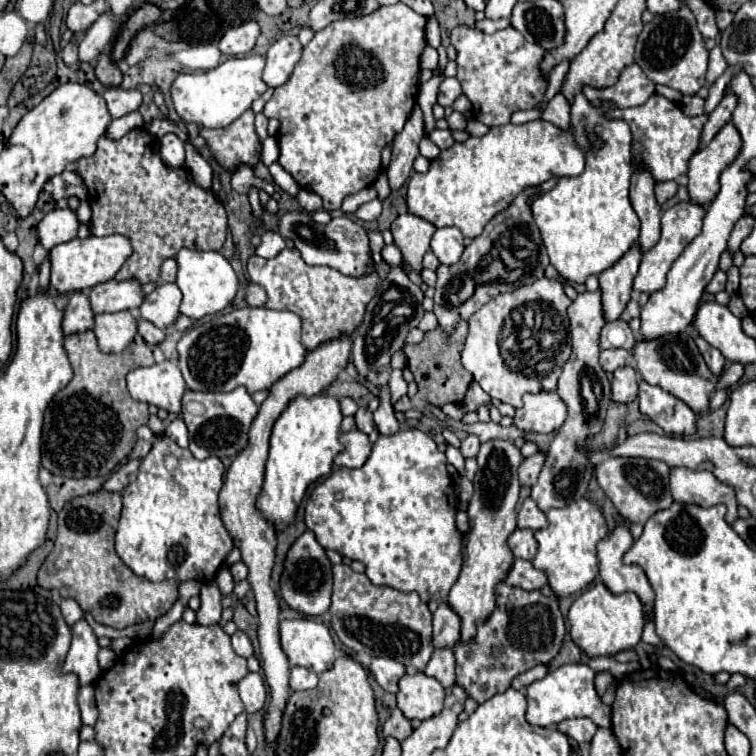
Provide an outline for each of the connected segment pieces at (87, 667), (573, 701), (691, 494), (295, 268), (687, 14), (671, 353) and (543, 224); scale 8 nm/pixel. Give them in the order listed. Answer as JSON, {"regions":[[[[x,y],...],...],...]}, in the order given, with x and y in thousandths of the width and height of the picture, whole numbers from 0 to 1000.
{"regions":[[[[104,819],[94,835],[97,848],[83,874],[83,890],[102,890],[107,906],[123,906],[134,896],[134,882],[128,880],[128,843],[112,819]]],[[[742,880],[739,885],[726,888],[718,898],[702,903],[697,909],[697,954],[702,959],[713,962],[729,962],[737,959],[747,951],[761,951],[761,948],[779,948],[784,951],[787,959],[792,962],[806,962],[808,959],[808,935],[803,935],[795,922],[787,914],[784,906],[787,888],[779,880]]],[[[888,623],[888,652],[893,663],[919,665],[925,671],[956,665],[962,671],[962,692],[975,687],[972,647],[951,639],[938,623]]],[[[382,327],[361,343],[348,343],[335,337],[327,348],[327,361],[332,374],[340,374],[353,385],[351,406],[382,409],[398,419],[401,425],[398,454],[406,464],[454,440],[467,440],[480,425],[480,411],[483,411],[480,398],[493,396],[501,372],[499,356],[478,366],[462,366],[438,353],[411,353],[398,343],[396,332]]],[[[909,7],[890,17],[866,20],[864,28],[858,28],[848,41],[840,62],[840,83],[851,91],[851,97],[864,110],[882,112],[903,126],[922,126],[922,120],[933,112],[935,73],[930,46],[925,44],[919,20]]],[[[906,438],[898,443],[880,443],[877,448],[864,448],[861,454],[840,454],[837,472],[840,472],[843,491],[848,493],[851,504],[890,520],[893,525],[906,530],[922,549],[935,546],[951,496],[938,491],[914,440]]],[[[771,123],[758,128],[755,165],[763,189],[776,197],[776,176],[787,173],[795,192],[776,200],[774,226],[766,234],[739,237],[737,245],[702,274],[729,351],[747,372],[758,374],[774,374],[779,364],[792,364],[811,353],[845,313],[845,287],[832,266],[832,237],[837,229],[835,171],[824,160],[800,157],[800,147],[808,142],[813,139],[782,142]]]]}

